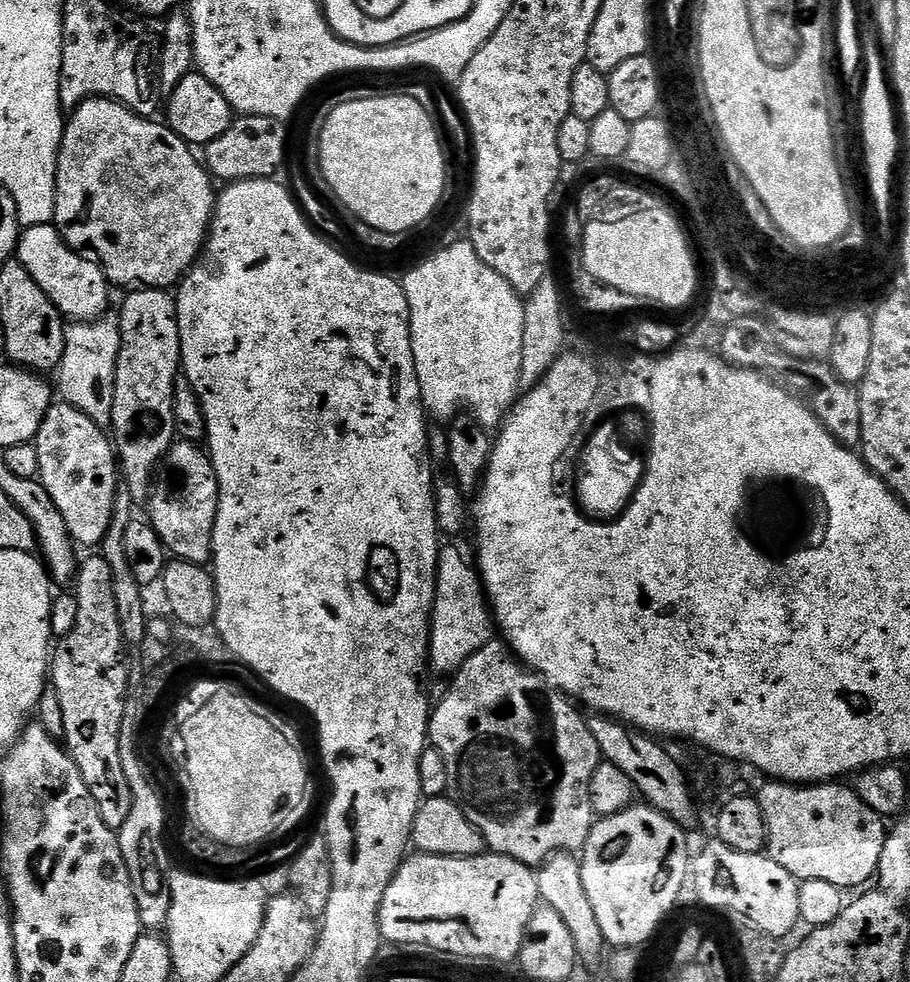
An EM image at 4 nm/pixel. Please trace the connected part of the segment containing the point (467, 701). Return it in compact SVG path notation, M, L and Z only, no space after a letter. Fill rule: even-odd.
M489 642L484 645L482 650L478 650L470 658L466 658L464 665L455 672L451 680L452 685L445 690L444 697L437 704L435 701L434 707L431 709L427 734L431 747L436 748L438 754L442 754L442 762L446 762L446 786L448 787L446 795L448 799L456 803L458 810L462 810L462 814L466 816L466 822L470 822L480 831L485 845L497 856L509 856L523 864L539 866L557 852L579 853L583 849L584 843L587 842L594 823L594 813L588 797L590 778L602 762L598 742L594 742L594 734L590 734L588 720L586 716L583 716L585 713L569 697L549 687L543 676L537 676L535 672L523 667L515 655L500 642Z

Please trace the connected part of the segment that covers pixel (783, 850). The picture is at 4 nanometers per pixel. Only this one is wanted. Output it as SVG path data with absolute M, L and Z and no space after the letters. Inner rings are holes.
M764 782L758 791L762 818L766 822L768 842L766 855L778 862L782 870L789 872L796 880L822 878L822 882L831 882L834 886L851 890L863 889L868 879L878 873L878 862L882 858L885 821L870 806L860 801L851 787L843 788L840 782L821 782L797 786L787 782Z

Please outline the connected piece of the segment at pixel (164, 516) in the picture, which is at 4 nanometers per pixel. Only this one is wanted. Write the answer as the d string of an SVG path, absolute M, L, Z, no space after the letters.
M196 442L173 443L155 473L146 501L146 516L175 559L203 565L211 561L212 531L219 497L220 487L211 455Z

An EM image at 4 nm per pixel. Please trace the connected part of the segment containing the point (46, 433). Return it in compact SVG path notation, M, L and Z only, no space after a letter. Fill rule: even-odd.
M63 402L53 403L34 439L38 450L41 484L54 498L58 514L66 521L72 543L84 550L103 545L106 530L110 530L112 511L118 485L118 457L109 433L81 410Z

